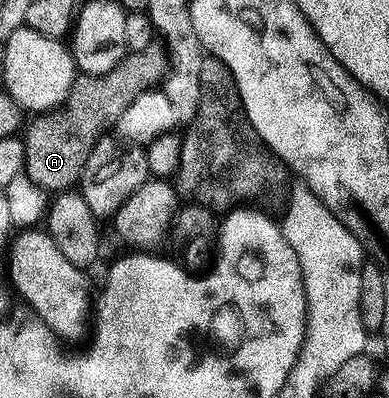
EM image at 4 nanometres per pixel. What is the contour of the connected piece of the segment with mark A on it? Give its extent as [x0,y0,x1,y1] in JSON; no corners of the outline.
[25,44,168,192]

